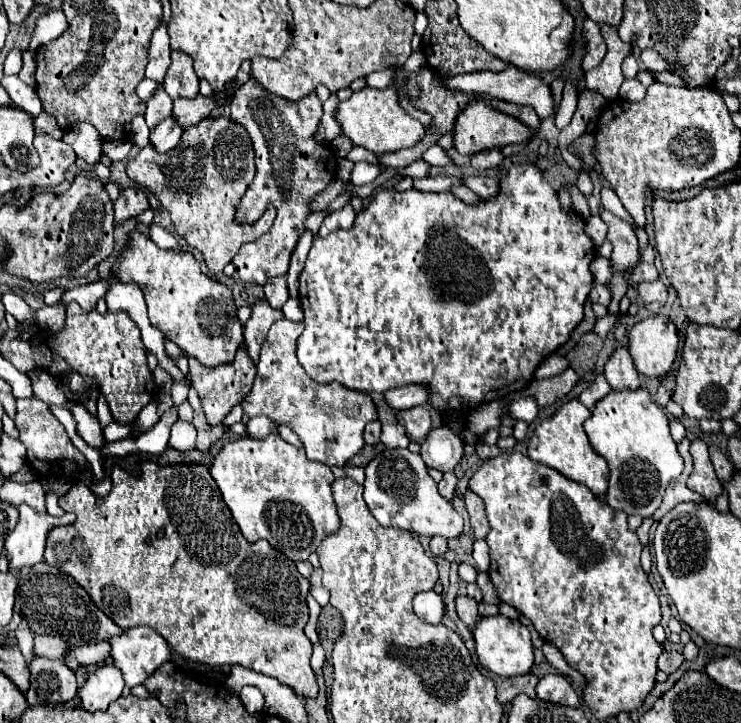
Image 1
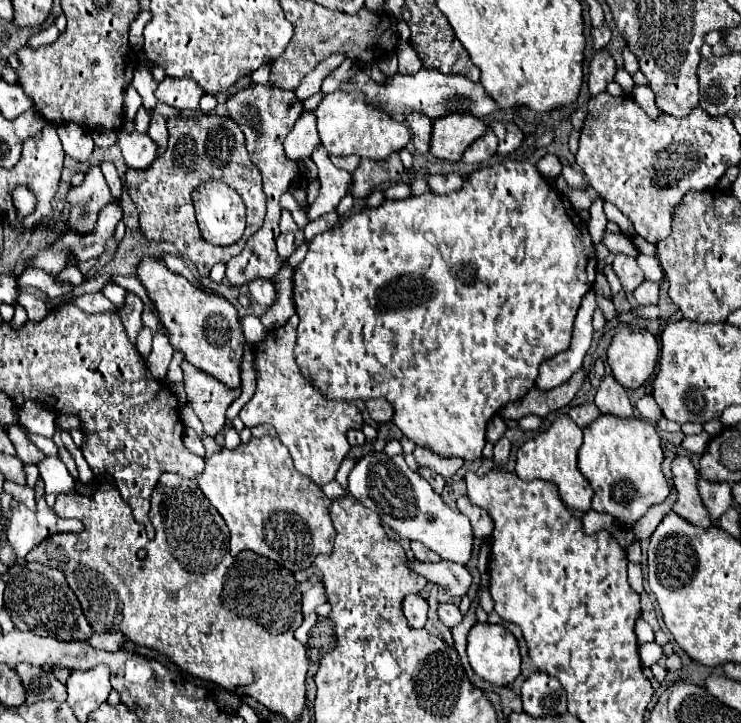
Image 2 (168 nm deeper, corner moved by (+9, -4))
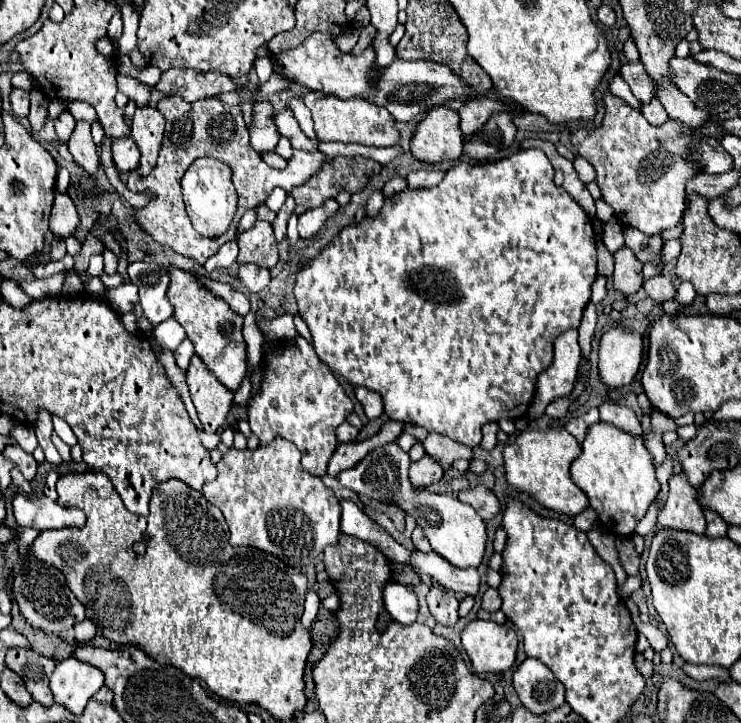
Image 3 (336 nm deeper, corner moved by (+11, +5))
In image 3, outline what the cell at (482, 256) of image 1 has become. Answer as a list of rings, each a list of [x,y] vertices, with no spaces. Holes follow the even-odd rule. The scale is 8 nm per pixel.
[[[540,148],[520,150],[492,164],[456,164],[446,172],[438,186],[404,190],[392,200],[386,200],[374,220],[364,218],[360,224],[346,226],[318,258],[310,260],[298,272],[294,286],[300,316],[310,328],[314,350],[320,360],[326,362],[332,372],[344,376],[352,386],[364,386],[380,394],[388,418],[444,434],[470,448],[480,444],[480,428],[486,422],[526,418],[534,400],[536,380],[552,364],[554,340],[562,332],[580,326],[582,312],[592,296],[590,288],[596,280],[596,238],[592,220],[562,186],[554,184],[552,178],[552,164]]]

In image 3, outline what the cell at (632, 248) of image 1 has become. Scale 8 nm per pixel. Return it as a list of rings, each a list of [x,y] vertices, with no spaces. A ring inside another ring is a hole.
[[[628,248],[618,250],[614,254],[614,260],[614,288],[626,296],[638,292],[642,286],[642,264],[636,260],[636,256],[632,256],[632,252],[628,252]]]

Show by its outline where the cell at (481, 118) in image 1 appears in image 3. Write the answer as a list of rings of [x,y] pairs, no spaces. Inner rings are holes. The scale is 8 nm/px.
[[[446,106],[432,108],[416,124],[410,152],[416,160],[426,164],[458,160],[462,156],[462,132],[458,128],[458,114]]]

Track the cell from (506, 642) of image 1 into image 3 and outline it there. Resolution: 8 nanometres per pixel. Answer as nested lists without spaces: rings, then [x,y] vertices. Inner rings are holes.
[[[476,618],[462,630],[462,646],[476,672],[504,672],[516,660],[518,636],[506,624]]]

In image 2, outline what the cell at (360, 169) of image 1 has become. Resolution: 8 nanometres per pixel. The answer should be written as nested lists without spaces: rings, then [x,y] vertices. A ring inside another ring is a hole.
[[[323,145],[312,153],[312,161],[318,167],[318,179],[320,179],[322,187],[320,187],[318,199],[310,205],[310,221],[334,211],[336,205],[340,203],[340,199],[344,195],[348,195],[350,185],[352,185],[352,173],[346,173],[346,171],[334,167]]]

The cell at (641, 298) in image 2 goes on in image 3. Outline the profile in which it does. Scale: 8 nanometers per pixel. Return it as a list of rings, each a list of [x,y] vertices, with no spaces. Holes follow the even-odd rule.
[[[664,274],[654,276],[654,278],[650,278],[648,282],[644,282],[644,290],[646,290],[646,294],[648,294],[654,302],[658,302],[658,304],[664,304],[664,302],[676,298],[674,282],[672,282],[670,276],[664,276]]]

